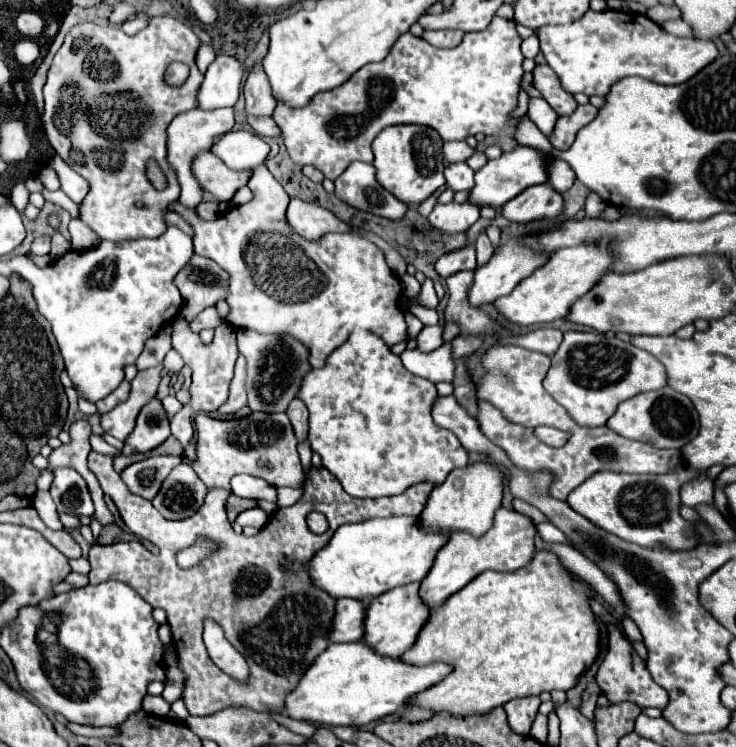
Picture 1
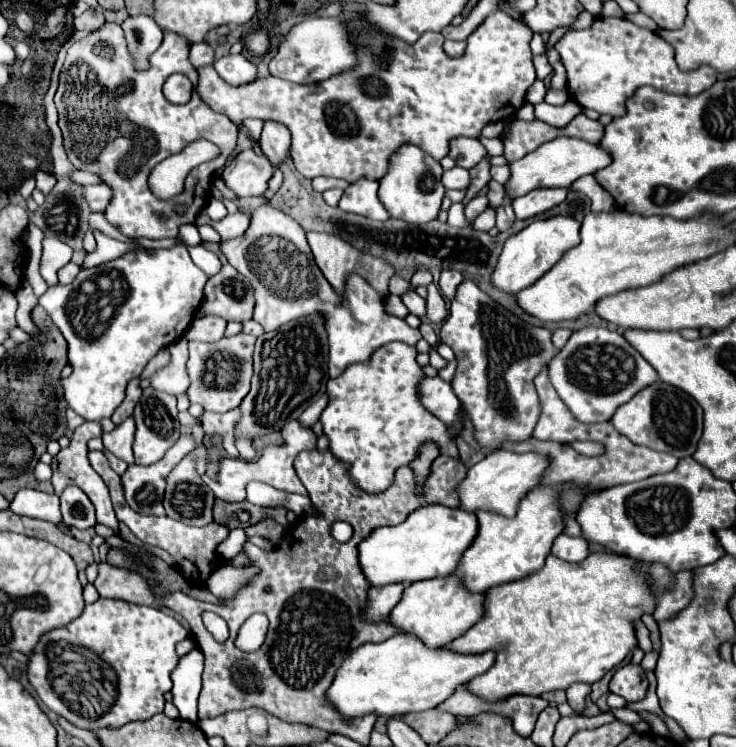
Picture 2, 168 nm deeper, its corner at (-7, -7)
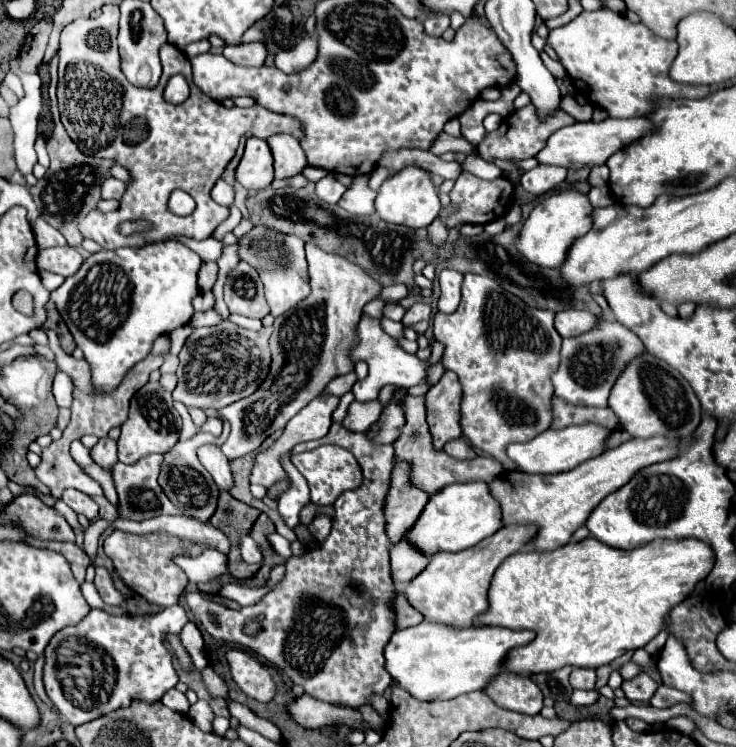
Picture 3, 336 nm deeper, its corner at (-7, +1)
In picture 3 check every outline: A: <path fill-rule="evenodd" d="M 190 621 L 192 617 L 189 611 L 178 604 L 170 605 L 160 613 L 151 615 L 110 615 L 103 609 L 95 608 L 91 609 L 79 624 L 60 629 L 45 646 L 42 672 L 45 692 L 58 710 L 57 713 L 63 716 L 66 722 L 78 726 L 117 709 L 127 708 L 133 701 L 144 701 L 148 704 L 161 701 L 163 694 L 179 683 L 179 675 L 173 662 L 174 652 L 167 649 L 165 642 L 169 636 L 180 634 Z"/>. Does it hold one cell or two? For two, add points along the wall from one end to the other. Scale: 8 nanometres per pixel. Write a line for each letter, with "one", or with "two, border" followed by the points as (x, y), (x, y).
A: one

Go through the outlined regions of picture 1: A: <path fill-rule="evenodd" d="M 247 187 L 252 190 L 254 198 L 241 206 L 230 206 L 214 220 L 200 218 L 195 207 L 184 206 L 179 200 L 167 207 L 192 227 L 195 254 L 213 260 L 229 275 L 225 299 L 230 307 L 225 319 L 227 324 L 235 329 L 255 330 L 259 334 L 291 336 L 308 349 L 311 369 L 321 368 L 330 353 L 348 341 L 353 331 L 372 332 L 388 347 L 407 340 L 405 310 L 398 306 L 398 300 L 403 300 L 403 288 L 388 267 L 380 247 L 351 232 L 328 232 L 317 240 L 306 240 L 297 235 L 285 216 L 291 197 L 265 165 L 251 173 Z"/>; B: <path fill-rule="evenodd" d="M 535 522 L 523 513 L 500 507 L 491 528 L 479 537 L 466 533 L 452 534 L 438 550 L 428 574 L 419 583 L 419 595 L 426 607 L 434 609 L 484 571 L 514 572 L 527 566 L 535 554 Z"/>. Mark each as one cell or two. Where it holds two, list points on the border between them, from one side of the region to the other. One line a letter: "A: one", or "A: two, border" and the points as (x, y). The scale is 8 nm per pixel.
A: one
B: one

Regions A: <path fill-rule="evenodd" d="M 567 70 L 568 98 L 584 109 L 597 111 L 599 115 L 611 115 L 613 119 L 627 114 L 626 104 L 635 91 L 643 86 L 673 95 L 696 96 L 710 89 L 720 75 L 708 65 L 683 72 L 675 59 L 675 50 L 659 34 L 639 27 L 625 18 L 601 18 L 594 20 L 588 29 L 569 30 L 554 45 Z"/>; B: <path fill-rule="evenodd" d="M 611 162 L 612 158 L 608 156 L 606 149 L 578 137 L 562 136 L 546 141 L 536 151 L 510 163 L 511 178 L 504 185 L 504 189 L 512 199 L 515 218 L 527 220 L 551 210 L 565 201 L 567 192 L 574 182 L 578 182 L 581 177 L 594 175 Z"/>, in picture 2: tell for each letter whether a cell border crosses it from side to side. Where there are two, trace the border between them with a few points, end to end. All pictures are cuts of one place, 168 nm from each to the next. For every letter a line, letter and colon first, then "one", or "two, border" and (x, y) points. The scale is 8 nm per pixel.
A: one
B: two, border (569, 188), (567, 186), (533, 188), (521, 196), (512, 199)

